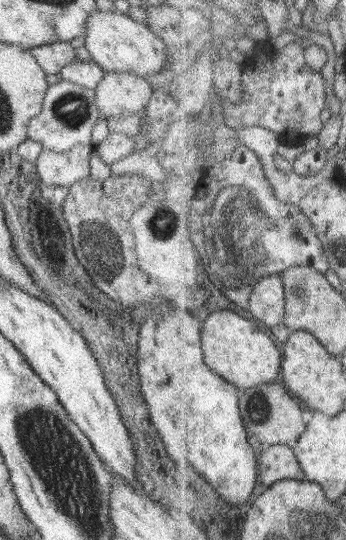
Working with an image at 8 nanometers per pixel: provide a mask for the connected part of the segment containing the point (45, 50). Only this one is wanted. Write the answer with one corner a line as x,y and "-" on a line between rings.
67,41
34,47
31,52
38,61
38,65
48,75
60,73
64,65
74,63
76,60
74,47

